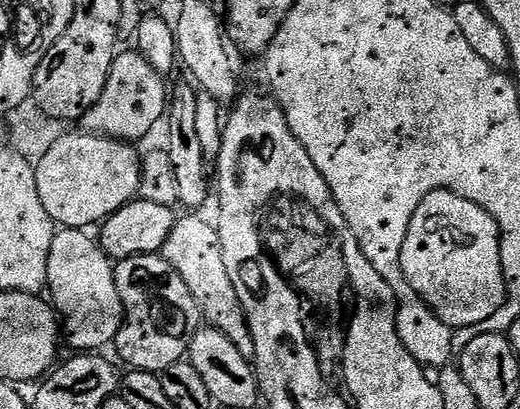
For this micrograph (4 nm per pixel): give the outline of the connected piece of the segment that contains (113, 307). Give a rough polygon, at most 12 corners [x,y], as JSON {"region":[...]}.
{"region":[[86,229],[49,248],[46,289],[72,351],[123,326],[112,259]]}

